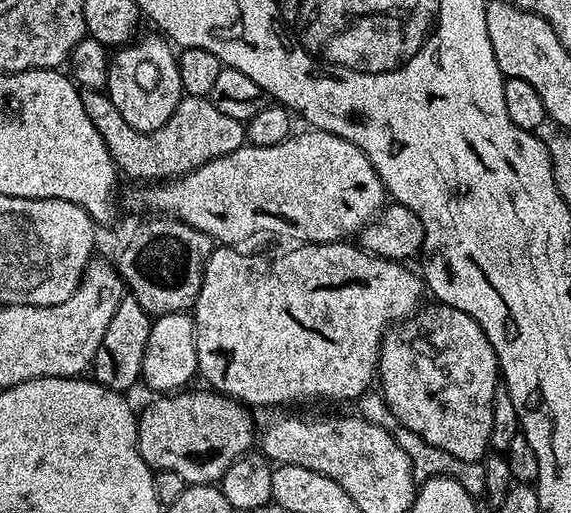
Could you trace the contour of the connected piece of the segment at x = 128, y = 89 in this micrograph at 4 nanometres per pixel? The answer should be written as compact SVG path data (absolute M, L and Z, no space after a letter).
M138 35L132 42L118 47L109 58L107 94L123 114L124 120L135 130L159 130L179 106L183 98L179 82L179 66L174 45L164 35Z

